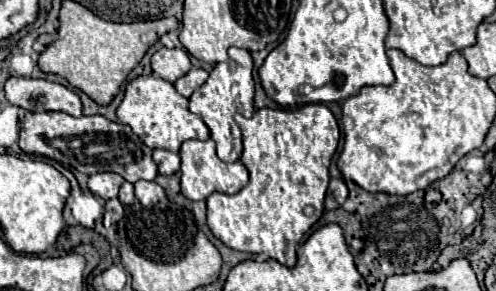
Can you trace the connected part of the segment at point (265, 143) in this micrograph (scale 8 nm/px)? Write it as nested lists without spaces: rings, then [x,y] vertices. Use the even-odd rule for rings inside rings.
[[[305,104],[297,108],[273,110],[261,108],[251,118],[241,118],[237,114],[237,124],[243,134],[243,156],[241,162],[249,170],[249,184],[229,196],[229,194],[211,194],[207,198],[207,226],[215,238],[219,238],[225,246],[249,254],[265,254],[279,264],[293,268],[297,262],[297,244],[303,234],[321,218],[323,200],[327,192],[327,184],[331,179],[329,167],[331,158],[339,144],[339,124],[331,110],[325,104]],[[313,206],[313,216],[305,216],[303,208]]]

